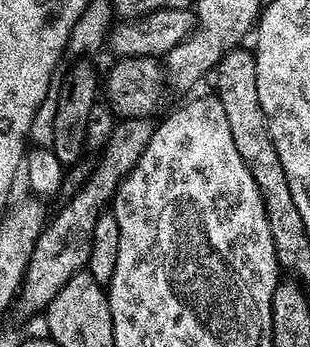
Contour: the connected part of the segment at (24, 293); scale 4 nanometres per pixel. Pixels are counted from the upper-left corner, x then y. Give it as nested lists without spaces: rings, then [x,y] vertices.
[[[151,118],[119,120],[102,154],[95,160],[92,175],[86,180],[84,187],[78,189],[74,197],[56,211],[58,213],[53,219],[51,216],[45,222],[44,231],[34,245],[34,253],[30,253],[24,281],[18,292],[18,307],[20,303],[22,310],[30,311],[29,313],[43,312],[50,301],[54,301],[58,289],[62,289],[62,285],[66,285],[70,277],[87,268],[90,245],[94,245],[94,225],[111,204],[120,182],[131,173],[146,145],[150,145],[153,126]]]

